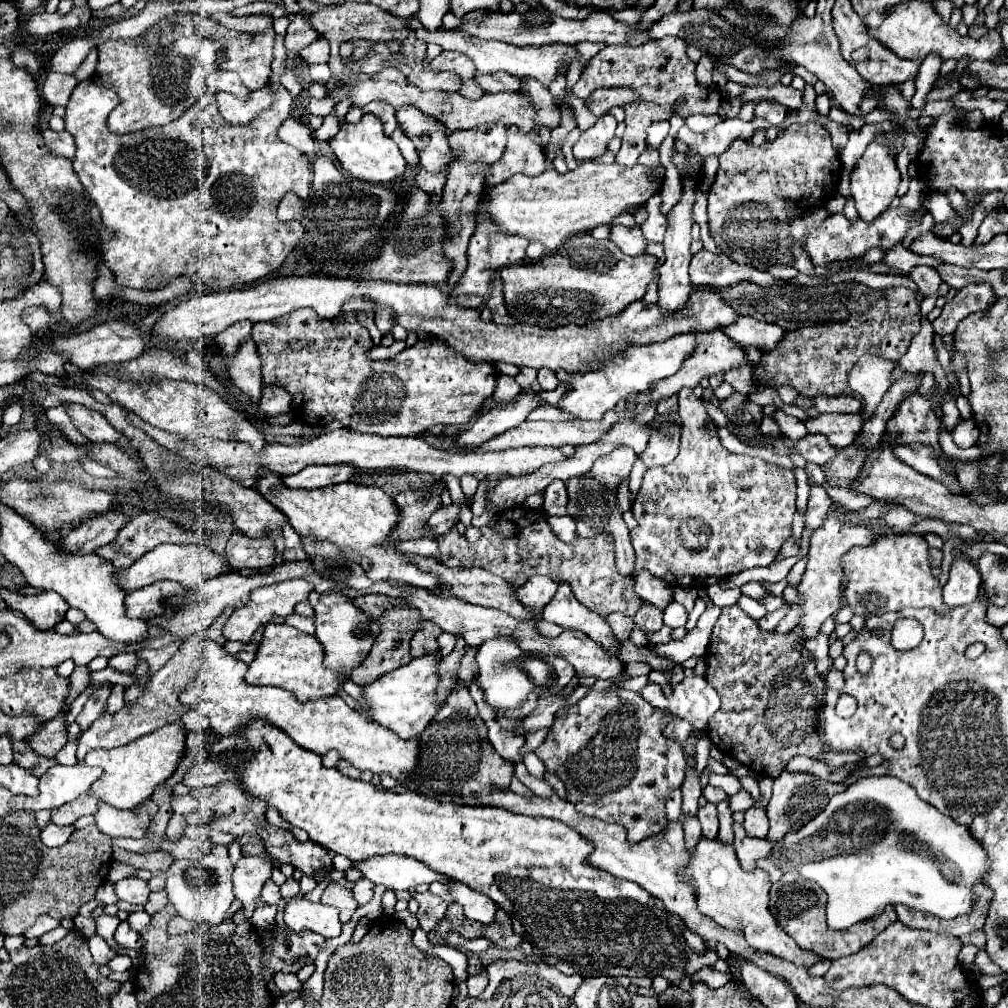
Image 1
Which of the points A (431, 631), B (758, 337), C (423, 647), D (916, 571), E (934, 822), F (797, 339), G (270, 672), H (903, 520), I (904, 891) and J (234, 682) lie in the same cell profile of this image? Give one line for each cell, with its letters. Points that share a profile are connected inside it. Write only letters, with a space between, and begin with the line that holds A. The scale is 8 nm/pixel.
A C
B
D
E I
F
G
H
J

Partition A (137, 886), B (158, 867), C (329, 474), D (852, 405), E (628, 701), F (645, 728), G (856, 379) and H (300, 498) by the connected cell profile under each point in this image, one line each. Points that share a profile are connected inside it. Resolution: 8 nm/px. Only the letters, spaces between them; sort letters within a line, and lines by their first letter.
A
B
C
D
E F
G
H

